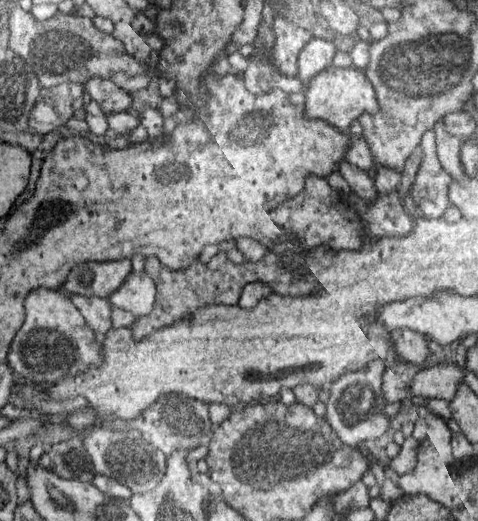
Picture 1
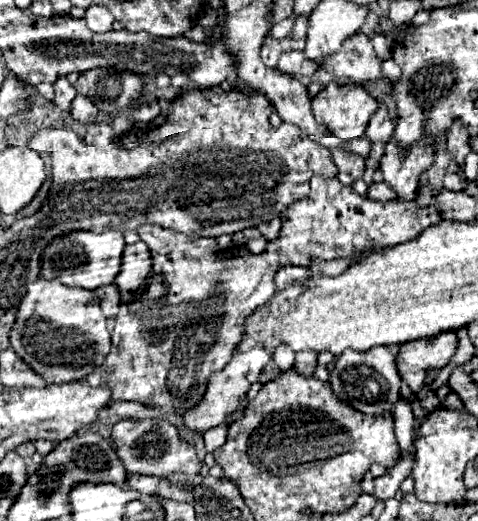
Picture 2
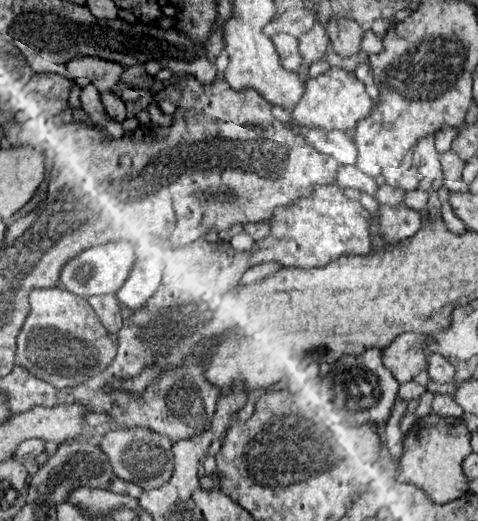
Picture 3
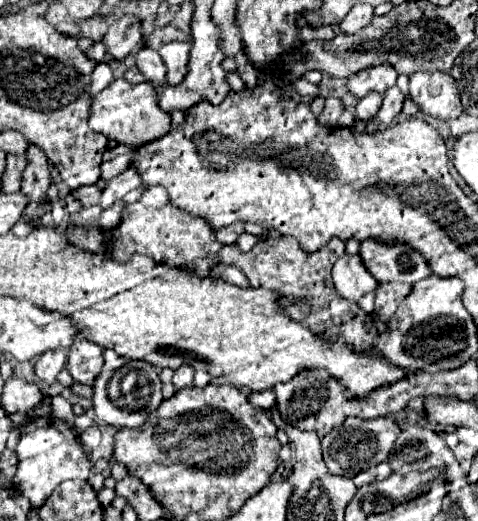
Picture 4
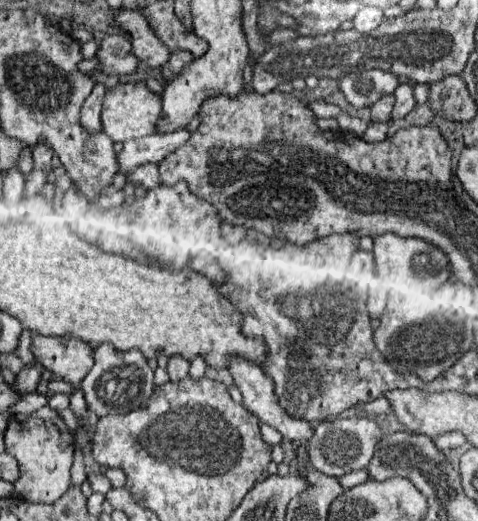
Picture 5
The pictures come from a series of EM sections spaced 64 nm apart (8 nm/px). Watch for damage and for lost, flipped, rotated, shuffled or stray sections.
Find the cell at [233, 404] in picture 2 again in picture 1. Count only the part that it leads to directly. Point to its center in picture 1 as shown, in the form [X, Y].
[174, 517]

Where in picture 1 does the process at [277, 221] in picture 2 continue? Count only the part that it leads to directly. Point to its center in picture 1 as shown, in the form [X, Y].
[253, 250]

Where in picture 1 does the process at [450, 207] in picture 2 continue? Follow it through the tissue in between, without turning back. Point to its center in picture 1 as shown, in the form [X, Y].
[467, 194]

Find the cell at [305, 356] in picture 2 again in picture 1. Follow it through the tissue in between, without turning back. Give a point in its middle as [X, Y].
[305, 394]

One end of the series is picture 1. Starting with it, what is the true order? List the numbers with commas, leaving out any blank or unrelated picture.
1, 4, 3, 5, 2

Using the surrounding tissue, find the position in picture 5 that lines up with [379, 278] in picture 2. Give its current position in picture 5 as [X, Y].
[106, 277]

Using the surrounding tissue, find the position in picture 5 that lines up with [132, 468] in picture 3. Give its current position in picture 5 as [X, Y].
[355, 455]

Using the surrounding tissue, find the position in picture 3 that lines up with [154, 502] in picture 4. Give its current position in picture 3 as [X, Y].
[340, 512]

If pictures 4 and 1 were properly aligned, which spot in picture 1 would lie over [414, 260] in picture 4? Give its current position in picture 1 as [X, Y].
[73, 274]

